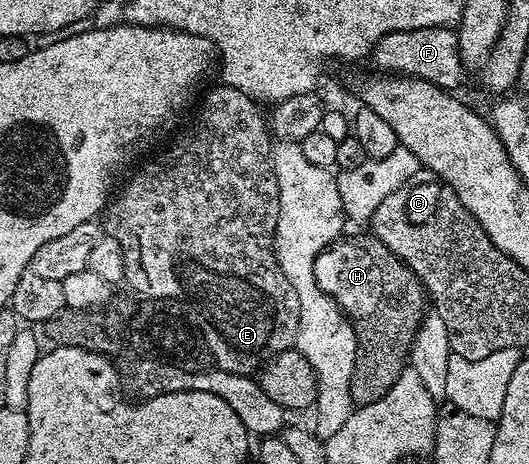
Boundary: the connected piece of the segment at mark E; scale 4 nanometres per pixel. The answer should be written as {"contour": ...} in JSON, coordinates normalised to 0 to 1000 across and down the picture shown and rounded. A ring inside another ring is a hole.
{"contour":[[[425,181],[410,183],[380,205],[365,239],[367,265],[301,341],[287,343],[270,366],[255,364],[251,369],[255,375],[248,373],[236,386],[238,403],[210,425],[197,455],[197,496],[212,509],[212,517],[219,517],[219,526],[227,526],[234,543],[236,614],[242,612],[257,631],[270,634],[267,640],[276,647],[285,642],[344,647],[350,644],[348,638],[371,642],[378,649],[378,681],[371,685],[371,703],[380,713],[393,750],[405,761],[403,787],[414,797],[429,797],[440,806],[478,808],[510,774],[556,746],[567,698],[567,638],[560,638],[560,621],[544,612],[544,595],[537,595],[526,554],[518,547],[518,502],[529,466],[529,405],[518,369],[514,304],[510,306],[514,289],[507,278],[505,256],[503,263],[495,256],[495,246],[488,239],[493,237],[490,222],[461,198]]]}

